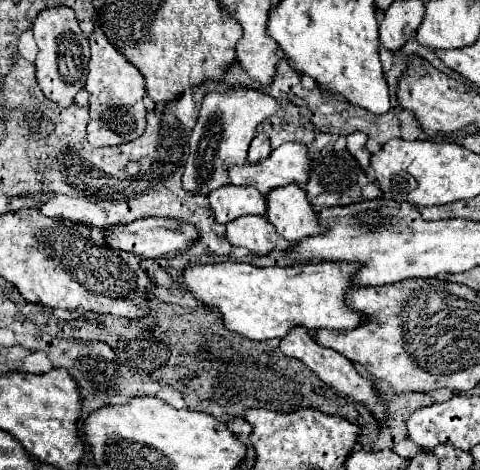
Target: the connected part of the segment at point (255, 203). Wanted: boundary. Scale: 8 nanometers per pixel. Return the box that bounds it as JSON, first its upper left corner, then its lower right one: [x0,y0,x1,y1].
[207,185,267,225]

